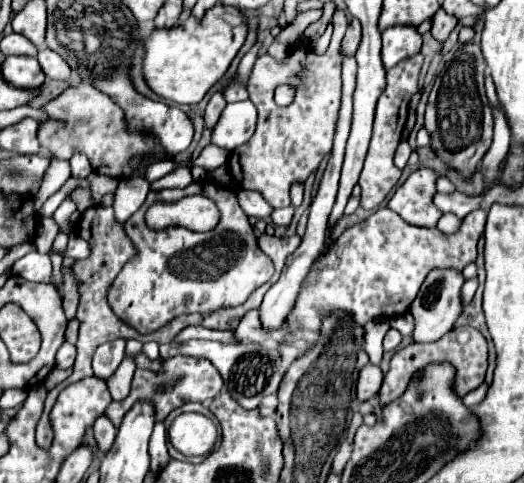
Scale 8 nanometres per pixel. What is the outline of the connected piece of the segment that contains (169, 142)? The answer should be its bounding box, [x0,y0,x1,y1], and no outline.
[94,70,194,156]

